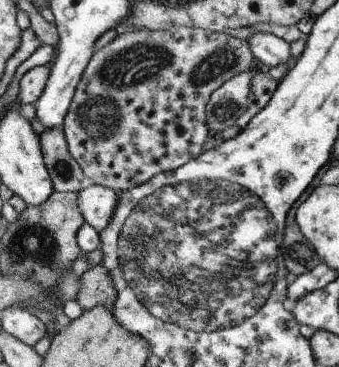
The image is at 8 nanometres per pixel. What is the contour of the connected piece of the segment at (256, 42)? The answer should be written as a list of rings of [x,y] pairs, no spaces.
[[[255,33],[245,39],[250,54],[268,68],[288,62],[290,46],[269,33]]]

